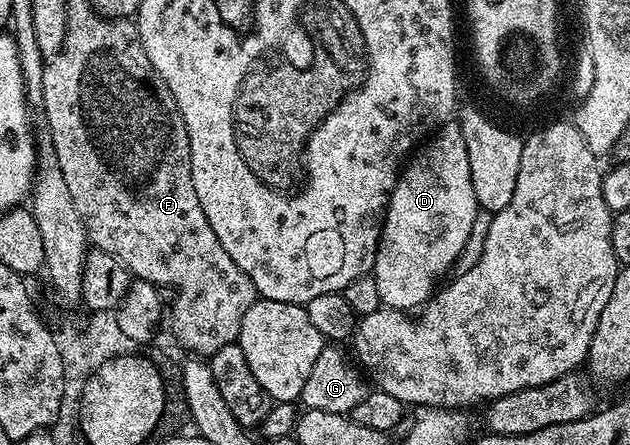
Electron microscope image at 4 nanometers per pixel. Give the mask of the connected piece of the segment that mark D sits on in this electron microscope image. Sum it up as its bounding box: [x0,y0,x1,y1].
[372,133,480,312]

